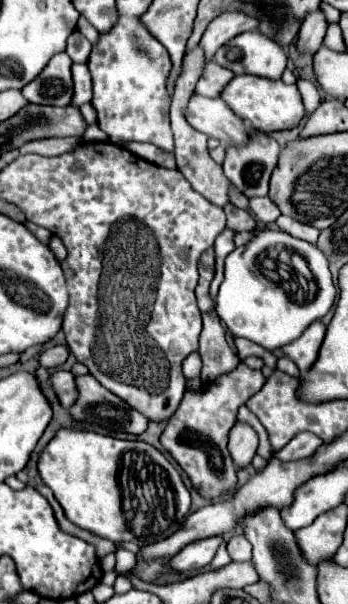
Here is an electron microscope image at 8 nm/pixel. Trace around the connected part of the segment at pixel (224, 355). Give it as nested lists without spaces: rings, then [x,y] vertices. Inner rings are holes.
[[[212,308],[210,312],[202,314],[204,320],[204,330],[200,334],[200,356],[202,356],[202,384],[212,382],[216,376],[234,370],[240,364],[240,358],[230,350],[226,342],[226,332],[224,326]]]

